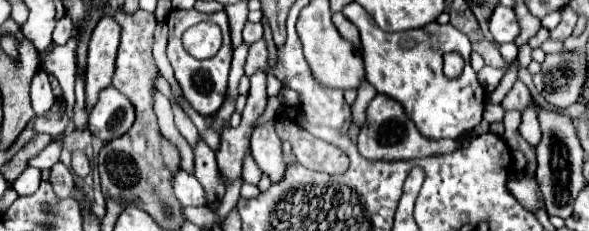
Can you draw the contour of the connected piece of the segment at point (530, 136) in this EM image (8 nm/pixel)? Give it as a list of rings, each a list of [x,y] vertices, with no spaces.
[[[528,110],[528,112],[522,114],[522,124],[520,124],[518,132],[532,146],[536,146],[540,142],[540,124],[538,124],[538,118],[536,118],[534,110]]]

